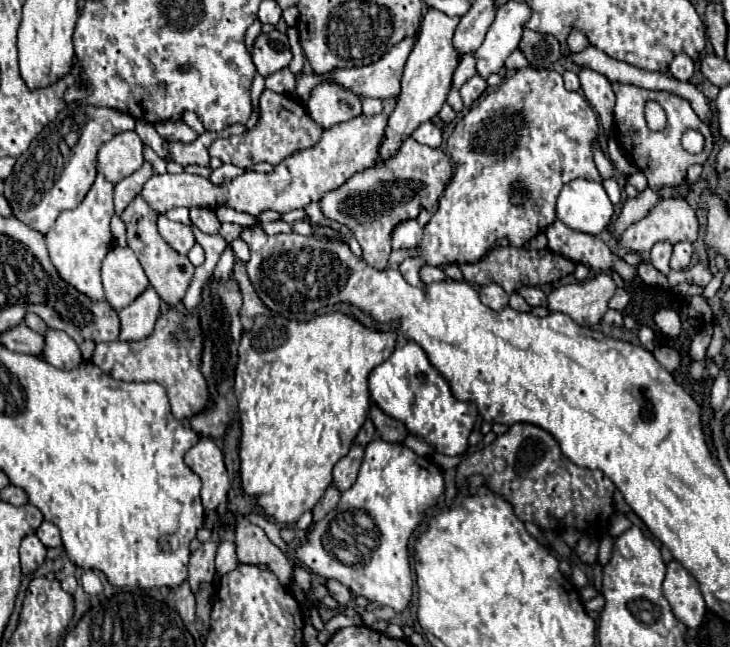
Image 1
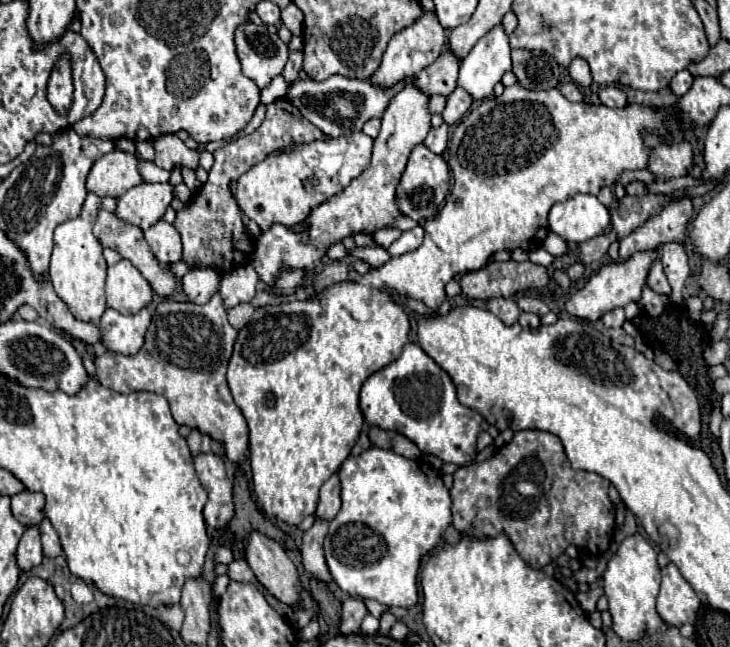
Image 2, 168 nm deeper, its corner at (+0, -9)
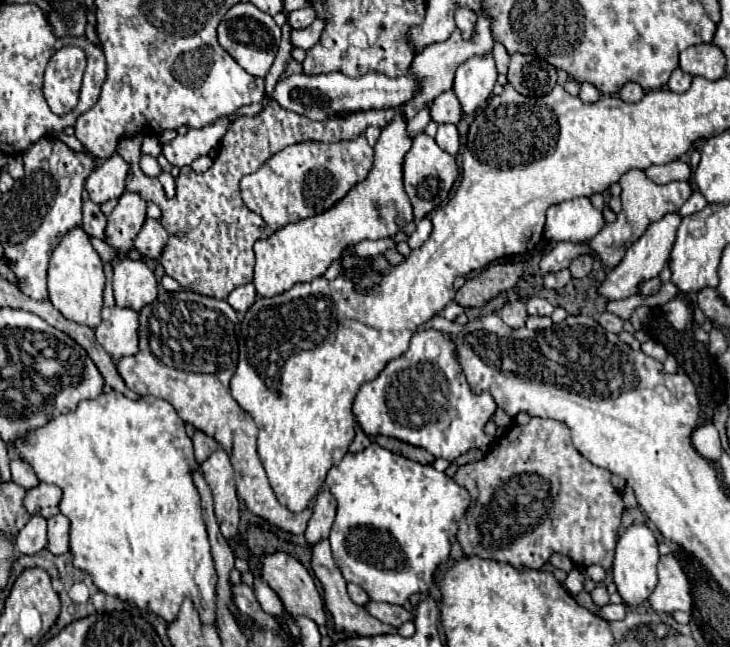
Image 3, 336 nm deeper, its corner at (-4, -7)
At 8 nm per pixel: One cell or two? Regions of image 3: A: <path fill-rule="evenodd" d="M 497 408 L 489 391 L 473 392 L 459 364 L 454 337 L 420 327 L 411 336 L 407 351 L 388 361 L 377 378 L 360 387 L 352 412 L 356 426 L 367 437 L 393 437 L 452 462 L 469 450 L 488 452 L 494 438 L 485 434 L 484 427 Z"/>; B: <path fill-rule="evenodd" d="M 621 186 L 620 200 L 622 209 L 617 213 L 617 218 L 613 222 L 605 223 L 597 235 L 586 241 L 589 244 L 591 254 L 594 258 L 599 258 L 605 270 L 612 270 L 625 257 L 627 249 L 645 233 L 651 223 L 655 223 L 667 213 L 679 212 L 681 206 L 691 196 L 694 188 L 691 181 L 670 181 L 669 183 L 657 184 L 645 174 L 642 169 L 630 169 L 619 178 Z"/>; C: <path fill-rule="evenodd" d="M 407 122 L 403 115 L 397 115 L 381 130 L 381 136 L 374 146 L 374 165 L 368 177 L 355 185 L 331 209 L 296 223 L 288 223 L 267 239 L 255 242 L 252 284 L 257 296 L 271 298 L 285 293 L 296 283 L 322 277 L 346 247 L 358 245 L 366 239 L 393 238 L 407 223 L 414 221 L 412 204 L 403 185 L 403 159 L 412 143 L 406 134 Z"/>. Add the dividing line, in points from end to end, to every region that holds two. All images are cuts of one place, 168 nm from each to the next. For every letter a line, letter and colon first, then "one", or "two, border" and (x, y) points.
A: one
B: one
C: one

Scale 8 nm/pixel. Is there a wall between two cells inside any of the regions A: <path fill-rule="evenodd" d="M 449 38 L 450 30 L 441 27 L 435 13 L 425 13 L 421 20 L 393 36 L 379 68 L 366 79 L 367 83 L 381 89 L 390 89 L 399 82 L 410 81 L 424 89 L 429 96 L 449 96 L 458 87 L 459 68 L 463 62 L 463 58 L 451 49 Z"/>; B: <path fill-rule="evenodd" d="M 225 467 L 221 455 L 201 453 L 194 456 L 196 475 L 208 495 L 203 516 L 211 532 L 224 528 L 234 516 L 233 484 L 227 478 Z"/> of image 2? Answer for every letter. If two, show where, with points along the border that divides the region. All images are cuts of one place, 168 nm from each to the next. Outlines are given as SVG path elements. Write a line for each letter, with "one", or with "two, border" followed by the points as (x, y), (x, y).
A: two, border (444, 30), (444, 41), (439, 54), (430, 64), (408, 80)
B: one

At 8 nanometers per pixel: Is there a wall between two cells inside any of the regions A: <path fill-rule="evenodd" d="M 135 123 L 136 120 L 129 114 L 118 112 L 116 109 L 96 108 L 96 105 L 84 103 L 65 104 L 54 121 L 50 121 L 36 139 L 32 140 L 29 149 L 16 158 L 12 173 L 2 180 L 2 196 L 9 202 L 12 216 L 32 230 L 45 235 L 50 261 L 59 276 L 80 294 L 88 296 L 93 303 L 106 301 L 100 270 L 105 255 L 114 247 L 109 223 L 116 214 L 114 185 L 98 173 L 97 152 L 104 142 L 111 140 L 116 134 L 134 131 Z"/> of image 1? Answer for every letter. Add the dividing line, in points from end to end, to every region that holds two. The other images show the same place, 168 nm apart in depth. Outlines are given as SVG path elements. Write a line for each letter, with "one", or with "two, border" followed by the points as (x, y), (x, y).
A: two, border (97, 172), (82, 200), (75, 207), (62, 211), (56, 218), (52, 229), (45, 235)

